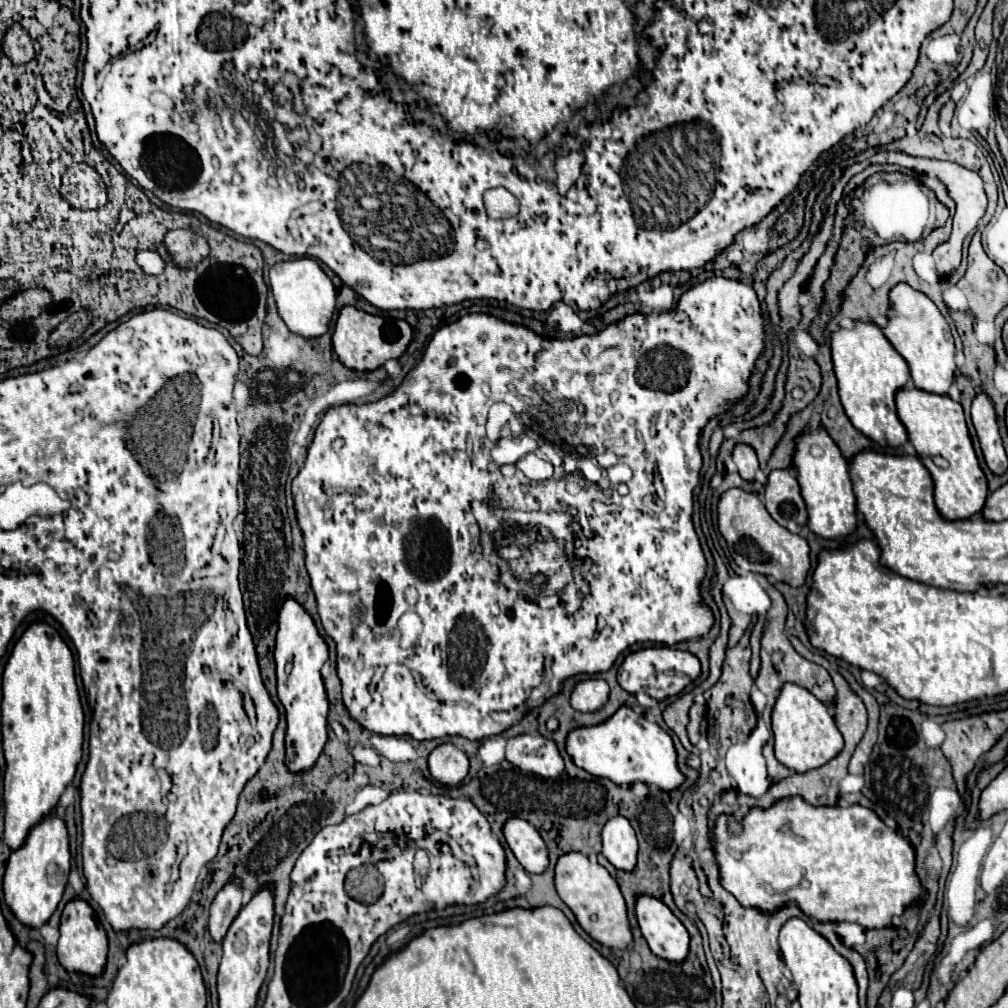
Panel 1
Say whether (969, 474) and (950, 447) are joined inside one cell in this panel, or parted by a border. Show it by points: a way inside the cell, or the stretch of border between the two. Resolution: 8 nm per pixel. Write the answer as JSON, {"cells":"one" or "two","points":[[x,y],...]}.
{"cells":"one","points":[[957,470]]}

